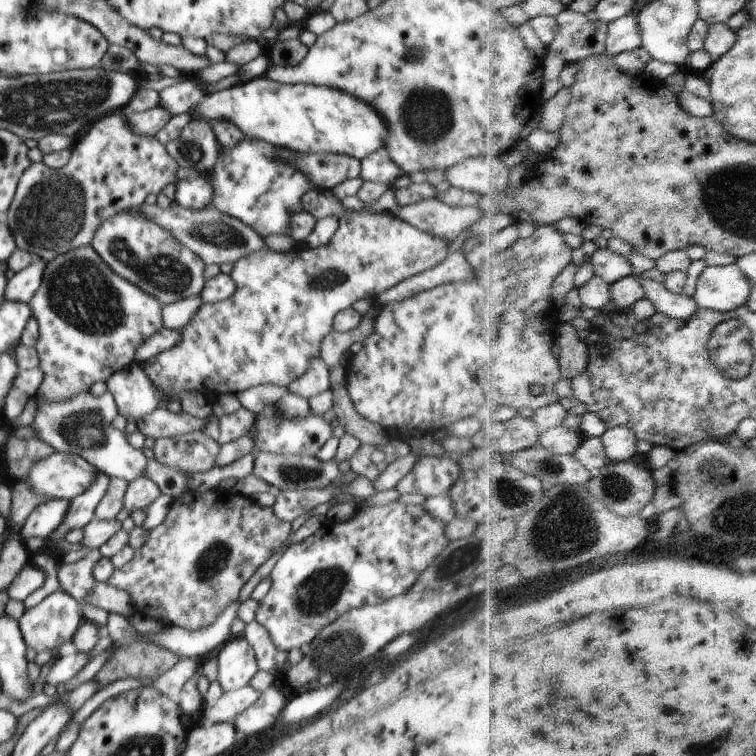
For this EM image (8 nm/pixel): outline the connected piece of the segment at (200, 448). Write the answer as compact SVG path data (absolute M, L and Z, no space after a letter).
M199 430L162 437L154 442L156 459L183 472L203 473L215 466L221 444Z

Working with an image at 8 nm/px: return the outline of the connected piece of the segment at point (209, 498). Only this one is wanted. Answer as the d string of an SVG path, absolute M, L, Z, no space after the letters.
M185 490L180 496L173 499L168 514L164 522L150 531L147 542L134 553L133 559L120 569L114 569L112 576L107 580L110 586L126 589L131 594L133 608L143 616L150 616L160 621L164 625L176 625L187 628L191 631L208 628L222 612L228 611L228 605L231 605L239 598L239 592L242 586L248 582L248 579L256 570L266 562L274 553L276 553L282 543L290 536L292 525L288 521L280 520L274 513L273 507L260 506L250 496L240 493L222 490L208 490L208 492L198 492L197 490Z

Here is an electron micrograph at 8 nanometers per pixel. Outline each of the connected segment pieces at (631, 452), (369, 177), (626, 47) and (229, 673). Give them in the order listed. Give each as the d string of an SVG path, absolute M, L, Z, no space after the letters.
M630 427L607 429L601 436L601 440L610 462L619 463L636 456L639 440L636 431L633 431Z
M382 150L361 159L361 178L364 181L392 186L400 175L402 175L401 168Z
M638 14L626 15L609 26L607 53L613 57L624 51L634 51L643 46L643 36Z
M232 637L218 654L218 676L224 692L246 686L258 672L257 658L251 644L243 637Z

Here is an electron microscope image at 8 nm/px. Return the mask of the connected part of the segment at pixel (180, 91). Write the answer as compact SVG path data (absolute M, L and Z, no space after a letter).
M188 77L184 82L175 84L159 92L159 104L173 117L184 113L190 114L193 108L206 96L200 84L194 77Z

